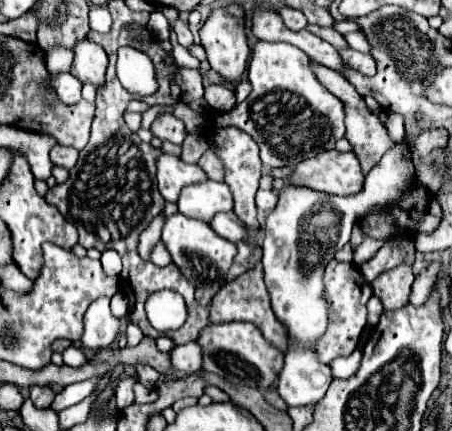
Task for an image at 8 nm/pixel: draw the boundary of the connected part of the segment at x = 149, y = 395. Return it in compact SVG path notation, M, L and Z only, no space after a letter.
M140 383L134 385L134 393L136 393L136 403L154 403L154 399L158 397L158 395L156 395L158 391L146 389L146 387L142 387Z

